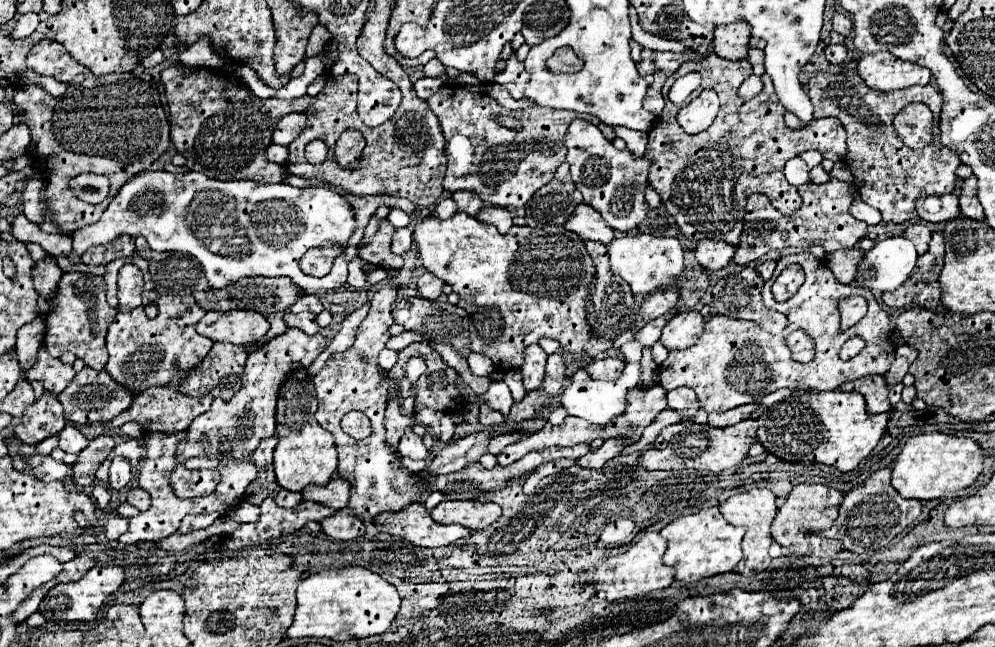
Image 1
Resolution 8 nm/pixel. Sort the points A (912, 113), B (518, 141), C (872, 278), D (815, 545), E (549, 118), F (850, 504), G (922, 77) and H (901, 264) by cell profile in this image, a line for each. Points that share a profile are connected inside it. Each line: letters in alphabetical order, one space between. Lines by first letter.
A
B E
C H
D
F
G

